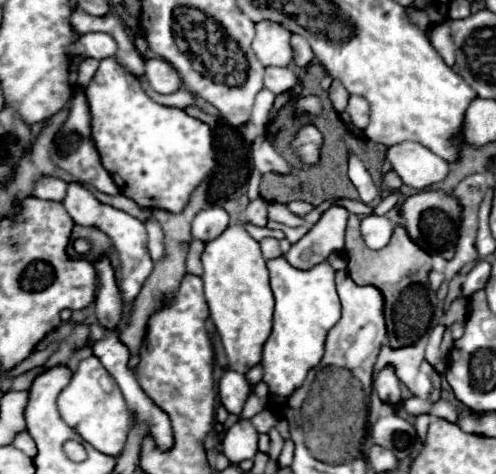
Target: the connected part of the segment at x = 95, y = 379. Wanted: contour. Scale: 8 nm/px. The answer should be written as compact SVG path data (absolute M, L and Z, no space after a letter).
M91 355L89 359L79 363L79 369L75 371L71 383L61 391L61 395L57 399L57 407L59 407L63 421L71 429L75 429L89 445L93 445L97 451L111 455L111 457L121 455L121 451L125 447L127 431L131 425L131 413L125 405L121 389L113 381L113 377L109 377L109 373L105 373L105 369L97 361L97 357Z

